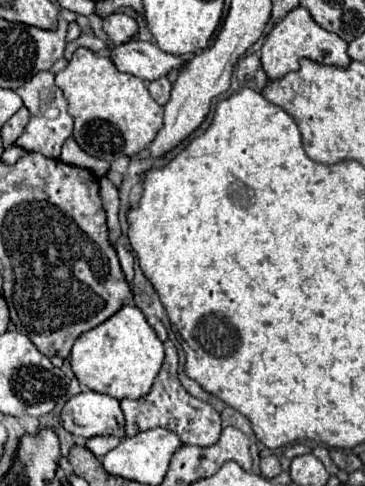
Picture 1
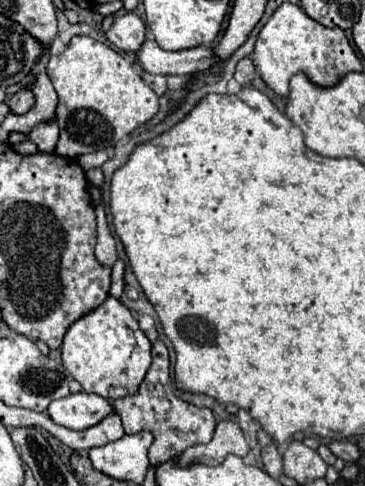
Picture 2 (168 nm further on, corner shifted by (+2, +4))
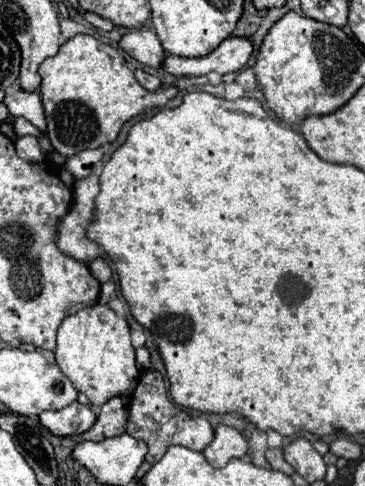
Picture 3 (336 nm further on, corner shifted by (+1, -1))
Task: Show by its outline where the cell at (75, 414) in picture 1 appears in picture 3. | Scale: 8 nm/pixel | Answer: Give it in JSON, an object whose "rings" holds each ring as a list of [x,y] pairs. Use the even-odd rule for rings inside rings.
{"rings":[[[73,402],[61,410],[47,410],[39,416],[39,422],[55,436],[83,434],[95,424],[95,412],[79,402]]]}

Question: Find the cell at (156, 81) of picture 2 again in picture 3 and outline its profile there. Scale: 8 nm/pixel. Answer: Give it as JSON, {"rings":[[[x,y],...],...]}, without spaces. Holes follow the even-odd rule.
{"rings":[[[135,70],[135,76],[139,80],[139,84],[151,92],[159,90],[161,88],[161,78],[159,76],[153,76],[153,74],[147,74],[145,70]]]}

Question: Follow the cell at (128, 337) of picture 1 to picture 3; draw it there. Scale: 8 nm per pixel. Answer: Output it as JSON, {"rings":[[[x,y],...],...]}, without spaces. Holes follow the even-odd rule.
{"rings":[[[105,304],[83,308],[63,320],[57,334],[55,360],[71,384],[83,392],[93,406],[103,406],[115,396],[129,398],[139,382],[135,348],[131,344],[129,324]]]}

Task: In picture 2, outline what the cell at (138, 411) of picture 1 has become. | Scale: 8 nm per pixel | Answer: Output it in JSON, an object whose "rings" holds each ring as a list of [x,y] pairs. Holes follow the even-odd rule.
{"rings":[[[162,341],[152,343],[152,365],[140,385],[140,389],[134,395],[122,397],[112,403],[116,413],[122,417],[124,431],[128,435],[150,431],[154,435],[154,443],[148,449],[148,459],[152,465],[164,463],[166,459],[172,459],[174,455],[182,453],[186,447],[208,443],[216,429],[216,419],[210,409],[190,405],[176,397],[172,381],[170,381],[170,361],[168,361],[168,349]]]}

